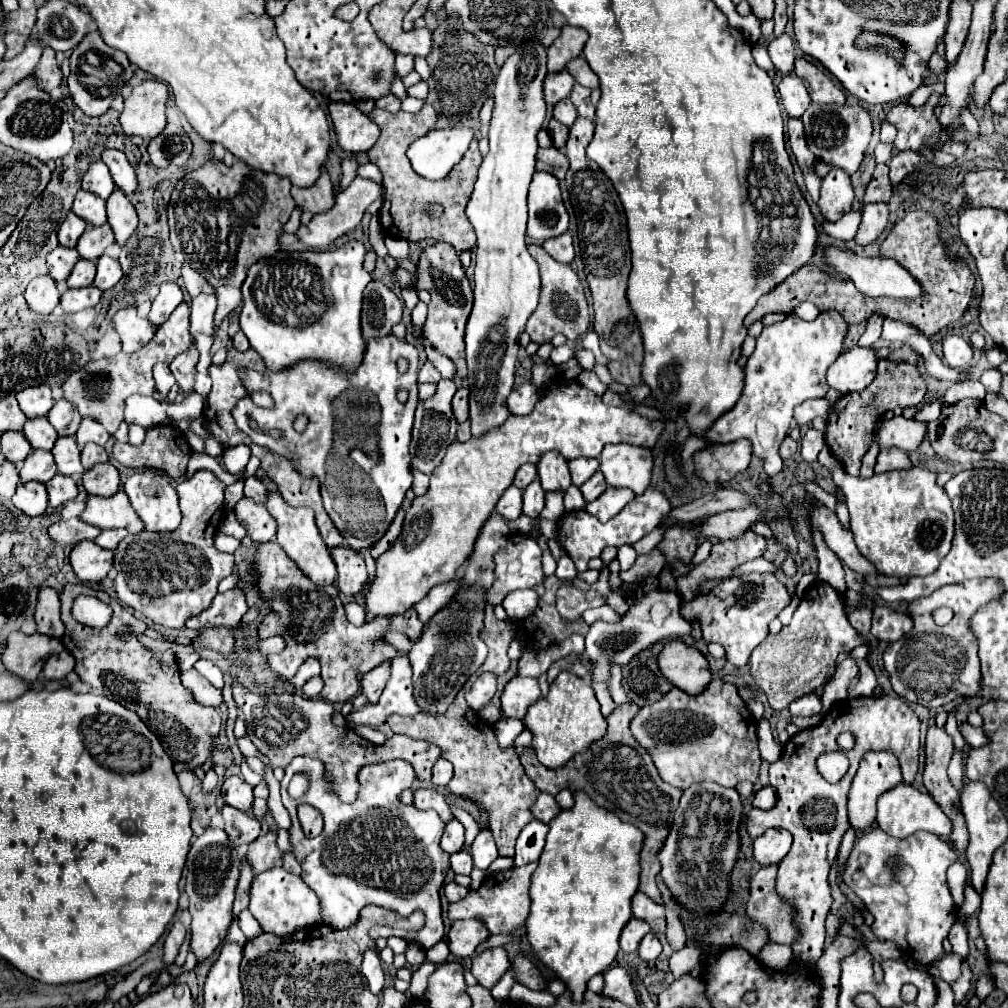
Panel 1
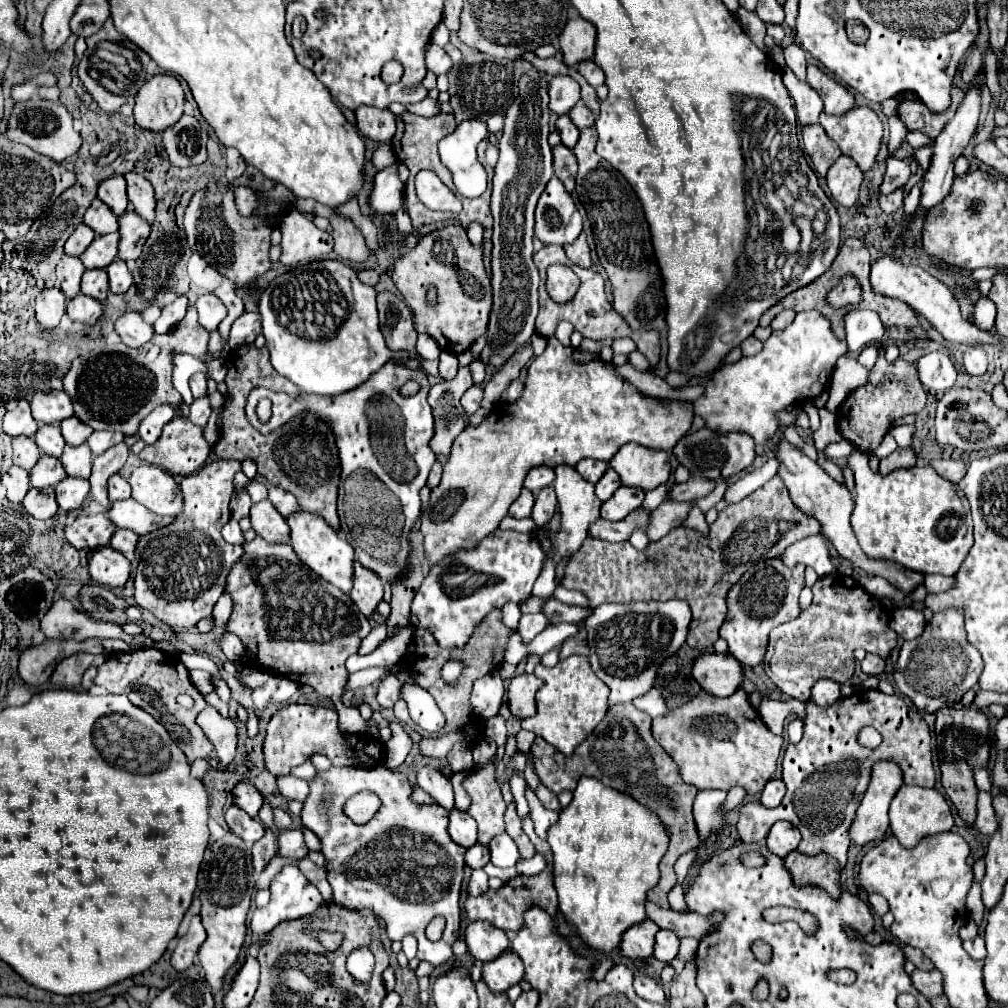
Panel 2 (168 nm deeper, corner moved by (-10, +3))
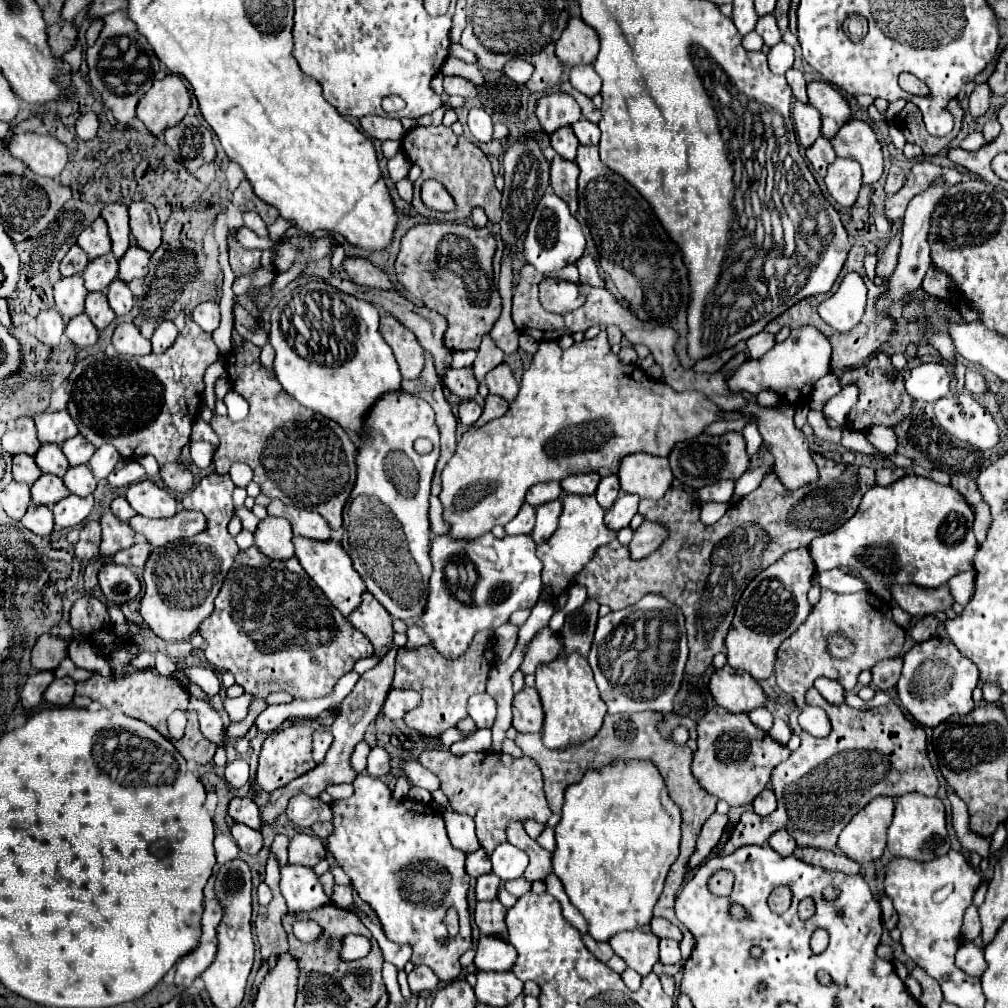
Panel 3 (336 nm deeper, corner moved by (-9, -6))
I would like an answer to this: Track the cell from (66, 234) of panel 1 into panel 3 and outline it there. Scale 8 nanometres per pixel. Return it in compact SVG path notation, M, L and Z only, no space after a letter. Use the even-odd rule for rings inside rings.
M74 244L74 246L70 248L70 252L68 252L68 254L62 258L62 262L60 262L60 274L62 274L62 276L80 274L80 272L86 268L86 264L88 264L86 252L84 252L78 244Z

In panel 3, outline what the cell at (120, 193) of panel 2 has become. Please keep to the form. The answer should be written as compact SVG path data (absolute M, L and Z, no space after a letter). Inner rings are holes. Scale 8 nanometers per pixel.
M108 204L102 210L102 218L108 224L108 232L112 238L112 252L120 258L130 246L130 228L128 228L128 206L124 204Z

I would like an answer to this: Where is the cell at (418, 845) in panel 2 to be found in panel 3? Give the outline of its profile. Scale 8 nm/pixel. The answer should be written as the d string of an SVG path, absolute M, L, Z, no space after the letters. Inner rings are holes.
M358 774L354 780L354 794L346 800L332 800L330 808L334 832L326 838L326 848L346 872L358 896L376 912L386 938L396 944L410 944L414 964L426 964L442 982L452 982L460 974L458 958L472 946L472 926L466 902L470 876L464 870L466 854L452 848L442 814L434 812L430 804L420 804L410 798L392 800L392 790L382 780L368 774ZM448 908L456 908L460 916L460 932L448 940L446 946L440 946L440 940L448 936L444 926Z

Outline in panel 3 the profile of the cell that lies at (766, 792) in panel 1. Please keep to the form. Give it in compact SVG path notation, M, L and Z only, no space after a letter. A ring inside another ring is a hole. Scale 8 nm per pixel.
M764 790L760 792L760 796L756 796L756 800L752 802L752 808L756 814L760 816L768 816L776 810L776 796L772 790Z

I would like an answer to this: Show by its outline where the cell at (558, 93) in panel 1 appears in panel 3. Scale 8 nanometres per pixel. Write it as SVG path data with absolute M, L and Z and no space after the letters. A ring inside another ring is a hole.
M552 92L542 96L538 100L536 114L546 134L552 134L562 126L570 126L582 118L576 100L564 92Z

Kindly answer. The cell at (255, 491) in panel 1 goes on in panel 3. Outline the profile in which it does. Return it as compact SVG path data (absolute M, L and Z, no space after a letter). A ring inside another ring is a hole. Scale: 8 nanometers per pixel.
M272 500L268 504L268 516L282 516L290 522L292 532L298 536L308 536L308 538L316 538L316 540L328 540L330 538L330 528L328 522L312 510L300 510L300 508L292 508L282 504L280 500Z

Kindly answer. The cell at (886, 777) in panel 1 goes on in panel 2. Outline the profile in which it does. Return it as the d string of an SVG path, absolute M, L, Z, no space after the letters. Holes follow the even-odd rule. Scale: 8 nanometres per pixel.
M877 763L867 793L861 799L857 815L849 827L849 837L855 845L879 843L889 829L889 805L901 787L901 769L897 763Z

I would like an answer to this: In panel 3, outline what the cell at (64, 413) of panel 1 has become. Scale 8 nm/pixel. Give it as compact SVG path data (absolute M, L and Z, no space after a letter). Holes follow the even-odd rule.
M76 434L72 436L72 440L66 440L66 444L62 446L62 452L72 466L78 466L78 464L86 464L92 458L94 448L92 444L88 444L88 440L84 440L84 436Z

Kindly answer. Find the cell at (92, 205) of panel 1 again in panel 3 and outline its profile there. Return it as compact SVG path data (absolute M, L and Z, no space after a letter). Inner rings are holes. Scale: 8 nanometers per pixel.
M96 218L82 234L78 236L78 246L88 254L90 260L110 252L110 236L104 218Z

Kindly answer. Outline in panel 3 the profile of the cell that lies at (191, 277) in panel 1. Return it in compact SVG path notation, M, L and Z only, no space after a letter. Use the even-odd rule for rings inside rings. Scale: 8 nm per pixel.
M234 304L234 330L248 342L256 344L256 346L264 346L268 344L268 334L258 326L256 318L252 314L248 314L240 304Z

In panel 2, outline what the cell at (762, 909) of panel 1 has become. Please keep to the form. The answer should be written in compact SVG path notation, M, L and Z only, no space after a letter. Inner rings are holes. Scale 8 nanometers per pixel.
M797 849L785 857L785 867L791 871L797 885L819 883L834 899L841 894L841 869L837 859L829 855L803 855Z

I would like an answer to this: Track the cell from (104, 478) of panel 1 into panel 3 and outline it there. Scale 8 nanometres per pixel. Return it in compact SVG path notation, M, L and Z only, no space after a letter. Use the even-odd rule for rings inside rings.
M116 496L116 498L112 500L110 508L112 508L112 512L114 512L120 520L124 520L124 522L126 522L128 518L136 516L136 512L132 512L132 508L130 508L130 504L124 500L124 496Z

